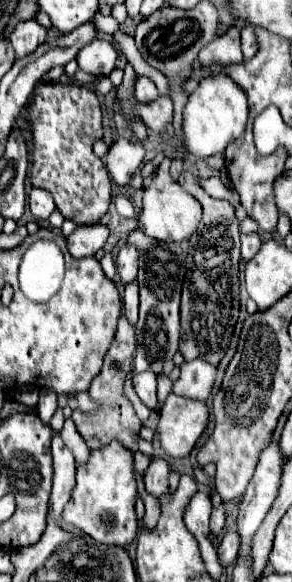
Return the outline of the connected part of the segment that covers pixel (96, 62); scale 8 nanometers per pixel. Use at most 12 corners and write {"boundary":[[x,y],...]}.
{"boundary":[[91,40],[77,54],[87,74],[109,76],[117,52],[107,40]]}

